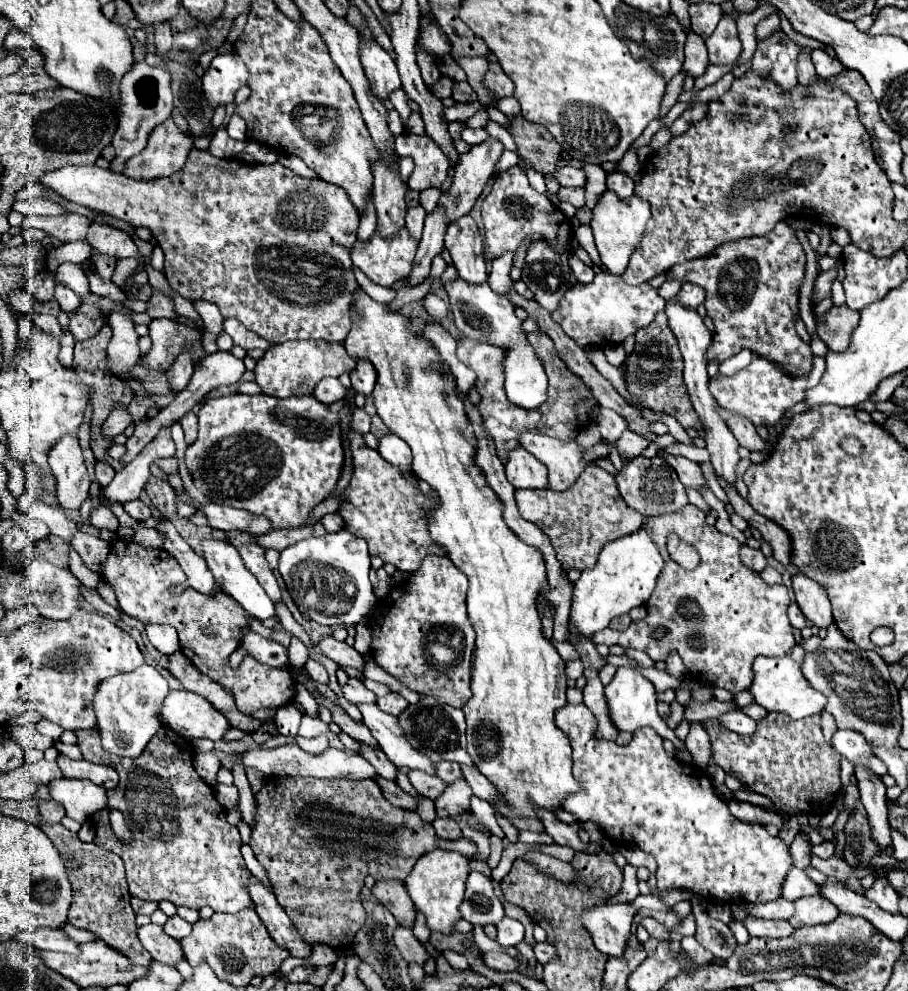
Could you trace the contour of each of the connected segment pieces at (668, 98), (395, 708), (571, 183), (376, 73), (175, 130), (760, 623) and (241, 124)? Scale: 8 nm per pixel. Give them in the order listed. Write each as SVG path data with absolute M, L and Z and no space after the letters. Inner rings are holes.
M683 68L681 69L681 72L679 74L675 75L671 81L668 82L667 88L665 91L665 96L663 97L663 102L661 103L661 112L660 112L660 118L663 118L669 112L669 110L678 102L678 97L683 91L683 84L685 80L685 76L691 74L687 74L687 72L683 72Z
M389 692L389 694L381 696L381 698L377 698L377 706L379 706L383 712L387 712L387 714L399 716L399 712L403 712L403 708L407 708L409 702L407 702L401 694Z
M565 166L561 170L555 172L557 180L561 186L569 186L569 188L575 188L575 186L585 186L587 184L587 176L581 168L573 168L573 166Z
M371 38L359 42L359 56L363 70L371 82L371 90L379 100L385 100L393 90L401 88L399 74L395 72L395 62L391 54Z
M169 116L163 124L155 126L147 146L125 162L123 174L135 180L171 176L183 168L191 148L193 138L175 124L173 116Z
M693 504L683 506L679 512L655 516L651 528L667 564L659 574L659 584L651 600L647 600L647 616L631 622L623 632L601 630L593 636L593 642L637 648L647 652L655 662L667 660L675 650L695 682L725 688L733 694L747 690L753 682L753 660L759 654L785 656L796 645L787 618L791 600L785 584L767 584L759 572L743 566L739 556L741 544L733 536L725 536L715 526L709 526L705 512ZM671 532L699 552L701 562L695 570L685 570L663 550Z
M233 114L231 120L229 120L229 124L227 124L227 132L229 132L229 136L233 138L233 140L247 140L247 136L245 136L245 120L241 120L239 116Z

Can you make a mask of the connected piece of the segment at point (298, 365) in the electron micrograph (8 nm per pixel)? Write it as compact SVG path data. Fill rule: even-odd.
M289 340L283 344L271 346L255 366L255 382L263 388L263 394L275 398L303 396L313 394L317 382L325 376L341 376L343 372L355 370L357 362L347 354L341 342L323 342L323 340Z

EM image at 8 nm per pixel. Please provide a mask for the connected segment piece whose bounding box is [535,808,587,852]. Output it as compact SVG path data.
M535 808L539 822L545 826L545 832L555 840L555 844L561 846L569 846L577 852L583 852L587 848L587 844L583 844L577 836L577 830L581 828L582 822L575 821L572 824L561 822L559 818L555 818L553 812L547 812L547 808Z

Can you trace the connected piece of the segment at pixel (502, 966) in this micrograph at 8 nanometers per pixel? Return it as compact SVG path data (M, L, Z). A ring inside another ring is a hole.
M487 952L487 954L483 954L483 962L489 968L501 970L501 972L513 972L513 970L517 970L517 960L513 960L505 952Z

